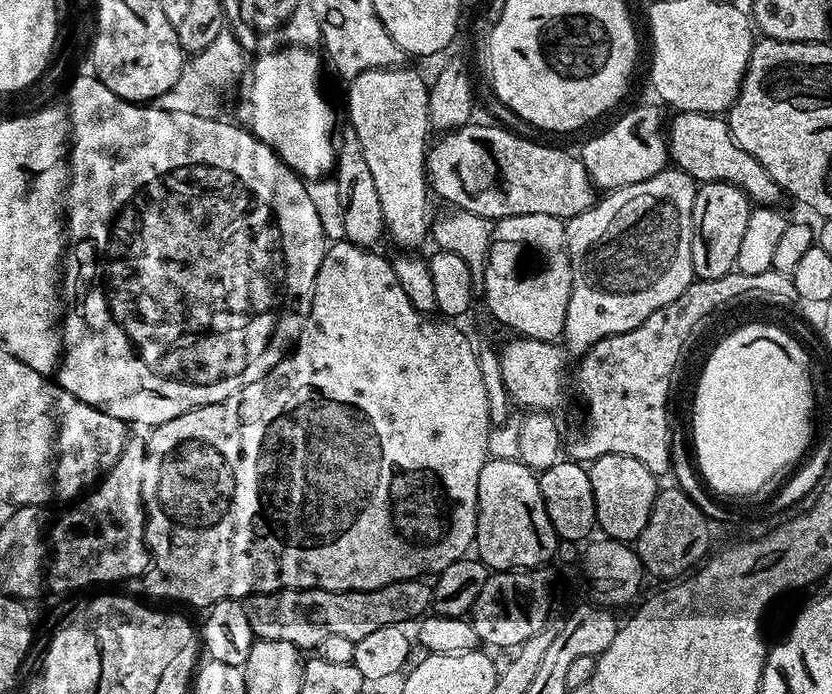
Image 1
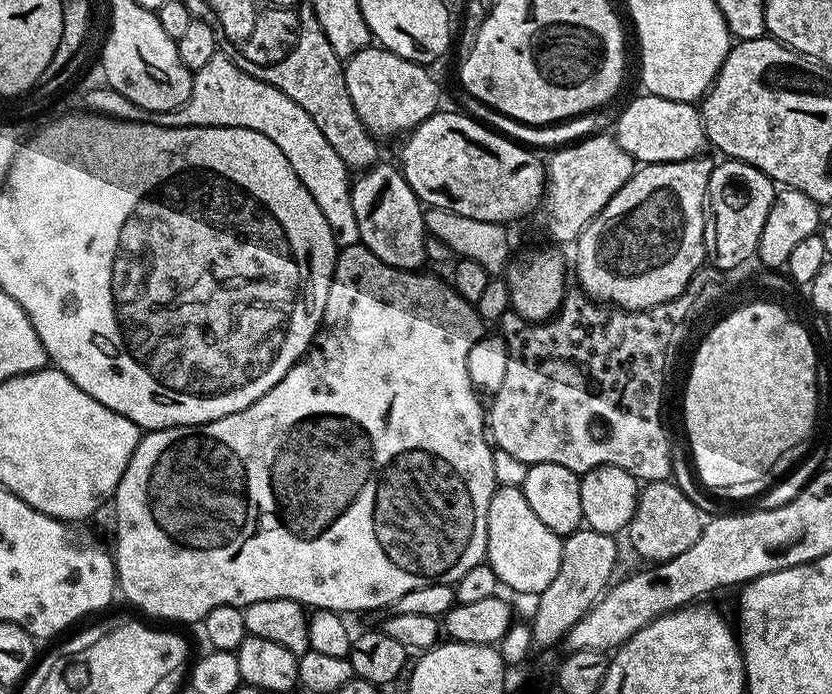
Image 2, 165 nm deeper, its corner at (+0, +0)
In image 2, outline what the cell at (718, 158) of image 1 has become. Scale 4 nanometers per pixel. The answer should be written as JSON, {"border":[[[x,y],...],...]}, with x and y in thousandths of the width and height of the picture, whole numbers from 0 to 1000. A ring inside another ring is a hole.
{"border":[[[769,135],[745,161],[738,186],[740,202],[757,222],[760,229],[775,236],[809,236],[821,231],[835,231],[847,223],[846,213],[852,212],[851,195],[846,190],[846,177],[841,157],[826,144],[806,144],[782,135]]]}

